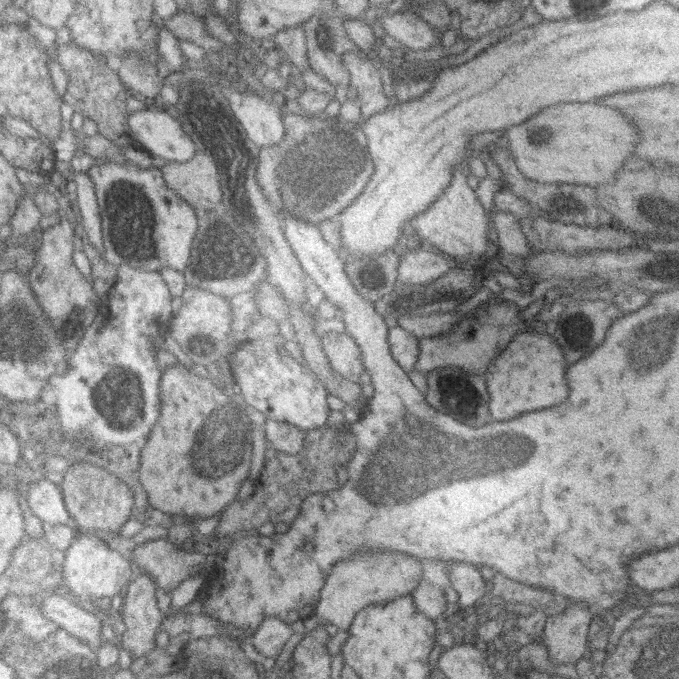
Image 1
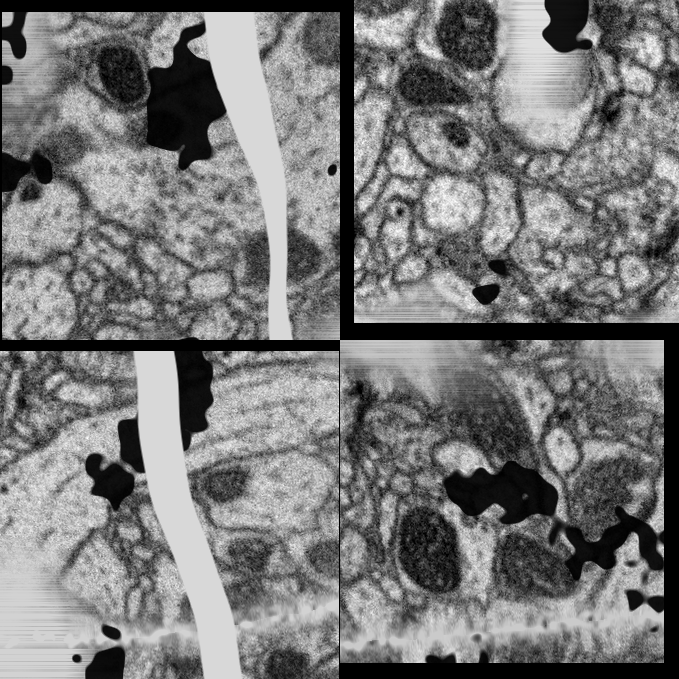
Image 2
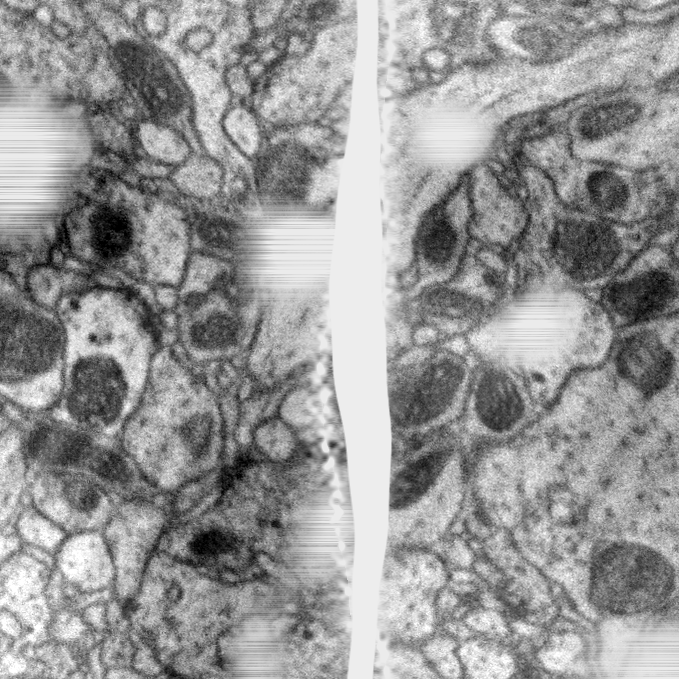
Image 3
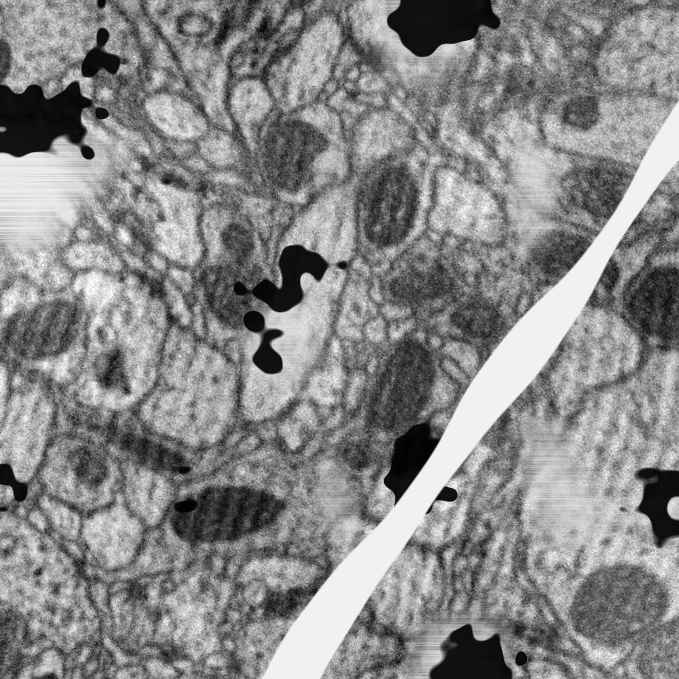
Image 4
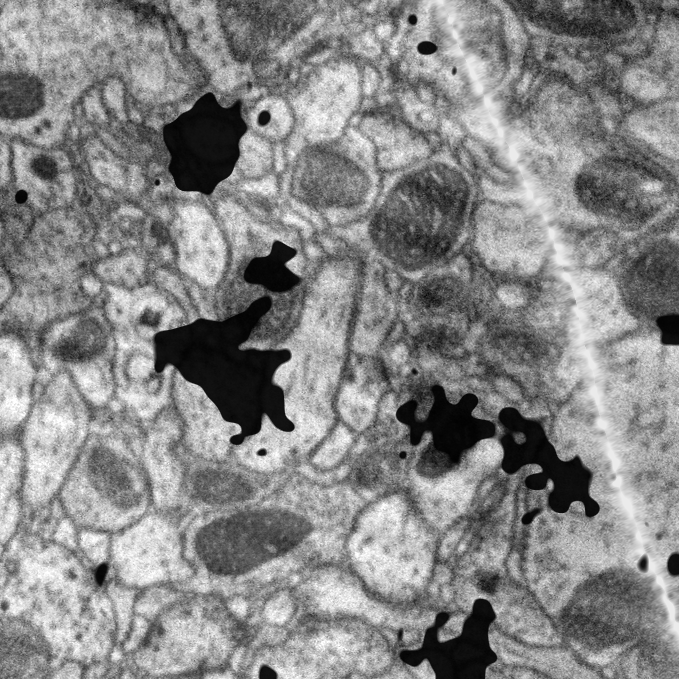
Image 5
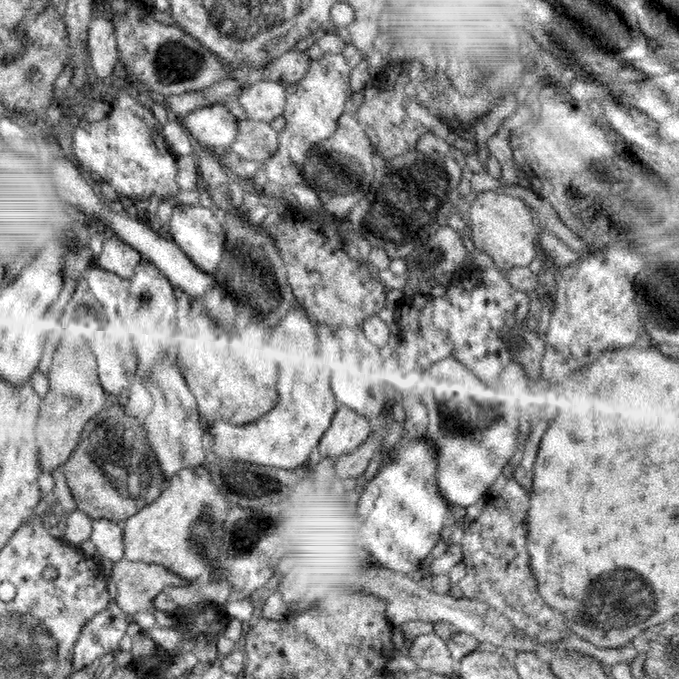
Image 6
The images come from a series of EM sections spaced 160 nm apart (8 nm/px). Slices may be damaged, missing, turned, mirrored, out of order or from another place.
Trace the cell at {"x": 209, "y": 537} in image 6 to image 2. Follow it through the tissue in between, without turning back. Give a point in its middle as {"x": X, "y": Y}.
{"x": 452, "y": 205}

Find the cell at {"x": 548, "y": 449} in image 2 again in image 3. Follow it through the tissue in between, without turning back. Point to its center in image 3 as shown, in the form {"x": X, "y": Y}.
{"x": 243, "y": 128}

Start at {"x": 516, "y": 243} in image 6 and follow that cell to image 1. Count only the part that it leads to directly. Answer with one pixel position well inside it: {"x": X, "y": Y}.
{"x": 457, "y": 224}

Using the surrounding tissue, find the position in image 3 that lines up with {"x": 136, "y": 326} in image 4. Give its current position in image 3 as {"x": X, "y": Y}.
{"x": 123, "y": 345}

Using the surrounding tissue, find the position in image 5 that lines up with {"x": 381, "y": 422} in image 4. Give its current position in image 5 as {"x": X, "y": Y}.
{"x": 398, "y": 441}

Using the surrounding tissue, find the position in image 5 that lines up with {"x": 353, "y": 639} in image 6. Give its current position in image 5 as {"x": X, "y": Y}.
{"x": 350, "y": 649}

